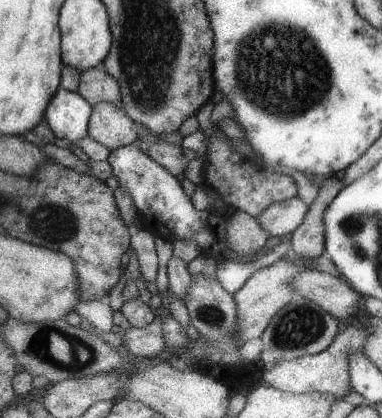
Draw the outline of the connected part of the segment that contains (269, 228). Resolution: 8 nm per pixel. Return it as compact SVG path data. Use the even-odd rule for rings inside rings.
M296 195L294 198L285 201L273 202L267 206L261 214L258 214L257 221L268 236L280 237L290 234L307 216L310 206L306 206Z

